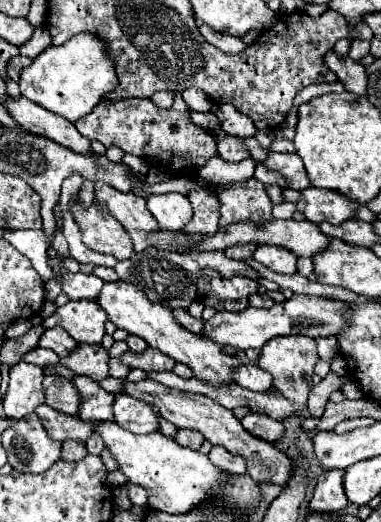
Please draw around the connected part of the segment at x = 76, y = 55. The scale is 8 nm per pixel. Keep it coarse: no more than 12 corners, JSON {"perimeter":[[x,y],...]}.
{"perimeter":[[77,34],[21,70],[25,98],[69,122],[119,80],[103,42]]}

